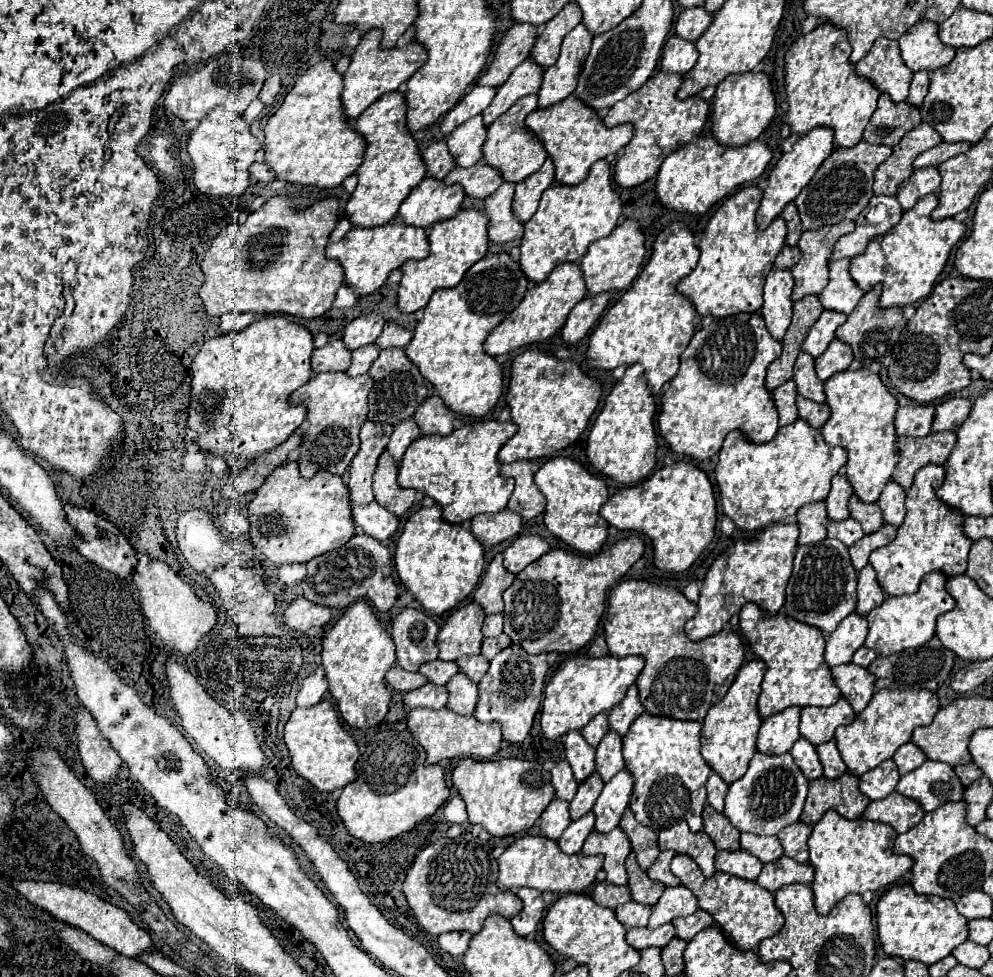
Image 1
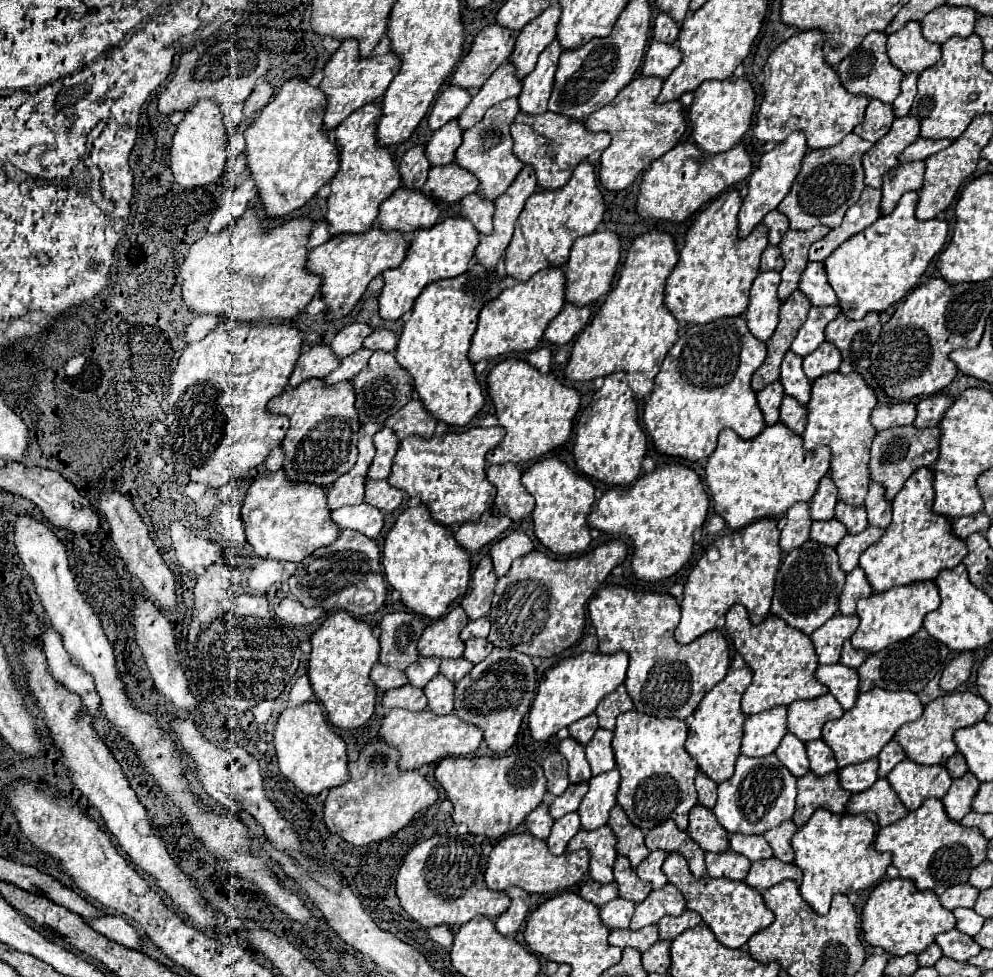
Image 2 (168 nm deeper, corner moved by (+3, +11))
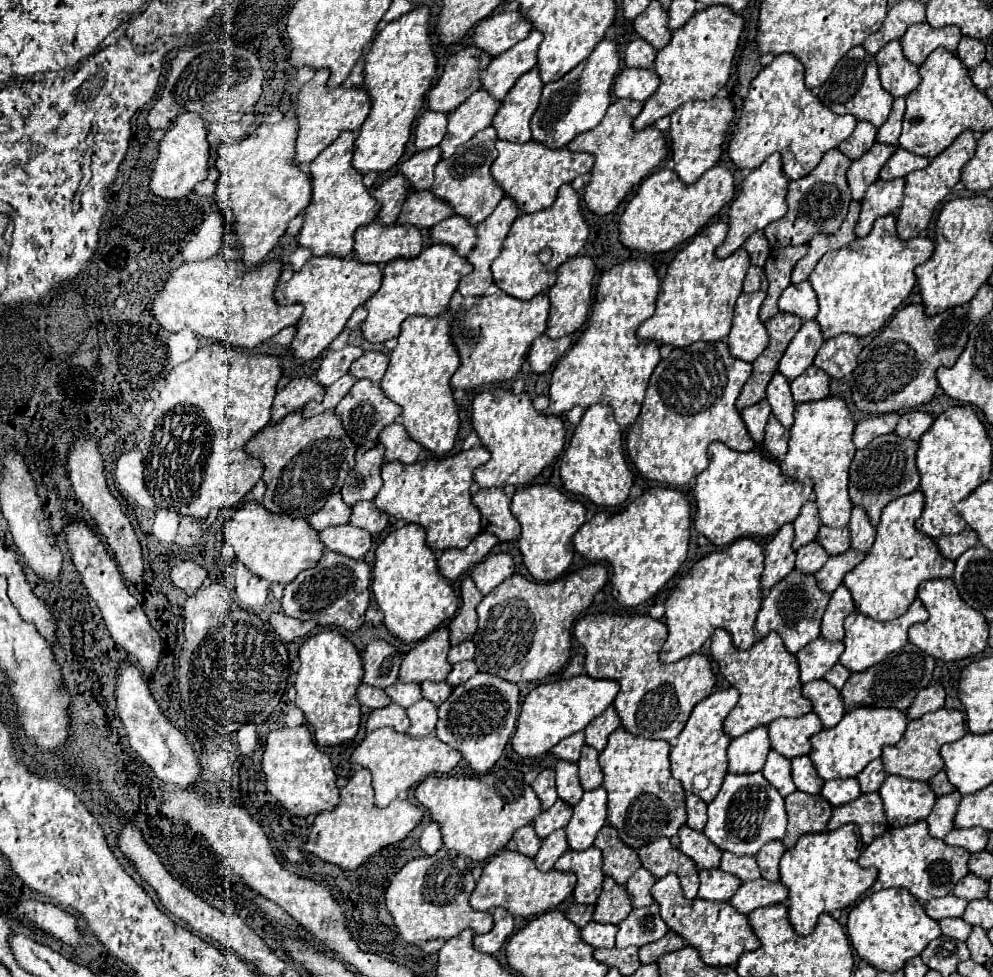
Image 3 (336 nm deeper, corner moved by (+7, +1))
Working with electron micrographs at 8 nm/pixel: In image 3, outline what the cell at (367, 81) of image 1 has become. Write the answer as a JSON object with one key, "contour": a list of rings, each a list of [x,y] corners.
{"contour":[[[317,70],[317,74],[301,88],[297,94],[297,120],[299,120],[299,136],[297,136],[297,156],[295,162],[311,162],[315,160],[343,130],[359,130],[365,118],[369,116],[371,98],[363,86],[345,88],[339,86],[329,90],[327,86],[329,70]]]}

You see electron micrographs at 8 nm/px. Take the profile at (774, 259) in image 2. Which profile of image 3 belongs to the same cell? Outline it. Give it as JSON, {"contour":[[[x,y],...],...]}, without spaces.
{"contour":[[[751,266],[745,276],[743,292],[753,292],[753,290],[767,290],[767,274],[759,266]]]}

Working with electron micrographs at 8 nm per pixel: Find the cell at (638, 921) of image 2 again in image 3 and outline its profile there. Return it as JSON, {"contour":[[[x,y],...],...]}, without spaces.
{"contour":[[[651,904],[647,908],[637,908],[633,910],[621,924],[617,932],[617,948],[627,948],[627,946],[645,946],[649,942],[659,940],[665,936],[669,928],[665,926],[663,918],[659,916],[659,906]]]}

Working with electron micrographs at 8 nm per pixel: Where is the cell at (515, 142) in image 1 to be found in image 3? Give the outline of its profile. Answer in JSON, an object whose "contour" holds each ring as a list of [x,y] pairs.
{"contour":[[[489,126],[477,132],[467,144],[459,146],[453,156],[441,160],[435,168],[435,182],[431,186],[431,192],[447,200],[455,208],[455,214],[469,218],[471,224],[479,224],[481,220],[485,220],[505,196],[497,180],[491,176],[491,164],[497,158],[497,148],[495,148],[497,140],[499,140],[497,130]]]}

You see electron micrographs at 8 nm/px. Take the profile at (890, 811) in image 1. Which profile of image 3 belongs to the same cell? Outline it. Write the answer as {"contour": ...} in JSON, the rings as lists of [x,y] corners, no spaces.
{"contour":[[[879,792],[861,794],[857,800],[833,808],[833,816],[827,830],[837,830],[843,824],[857,824],[861,830],[863,844],[871,844],[873,838],[887,832],[887,818],[883,812],[883,802]]]}

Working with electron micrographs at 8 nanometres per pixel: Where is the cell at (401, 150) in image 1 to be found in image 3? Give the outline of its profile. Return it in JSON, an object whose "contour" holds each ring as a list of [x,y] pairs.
{"contour":[[[357,132],[339,134],[339,138],[327,146],[313,162],[311,162],[311,178],[313,178],[313,198],[305,210],[305,224],[299,232],[299,244],[313,250],[313,256],[339,256],[347,258],[355,246],[355,230],[363,224],[369,224],[377,218],[381,204],[371,196],[371,190],[363,184],[363,174],[357,174],[351,166],[353,142],[357,140]]]}

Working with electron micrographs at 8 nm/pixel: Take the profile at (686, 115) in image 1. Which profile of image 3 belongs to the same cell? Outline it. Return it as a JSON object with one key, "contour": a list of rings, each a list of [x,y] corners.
{"contour":[[[629,98],[615,100],[609,106],[605,120],[601,120],[599,126],[575,136],[567,144],[569,150],[595,154],[595,164],[591,170],[593,176],[585,186],[585,204],[595,214],[613,212],[617,204],[625,198],[625,194],[645,176],[649,176],[667,158],[667,140],[661,130],[657,130],[653,124],[643,130],[633,130],[633,120],[639,116],[641,110],[643,110],[643,102]]]}

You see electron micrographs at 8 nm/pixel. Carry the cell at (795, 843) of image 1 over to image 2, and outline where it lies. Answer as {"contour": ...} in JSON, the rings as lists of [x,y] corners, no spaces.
{"contour":[[[787,820],[785,824],[779,824],[777,828],[771,828],[765,832],[765,840],[773,848],[773,856],[781,862],[793,862],[793,848],[791,848],[791,838],[797,832],[797,826]]]}

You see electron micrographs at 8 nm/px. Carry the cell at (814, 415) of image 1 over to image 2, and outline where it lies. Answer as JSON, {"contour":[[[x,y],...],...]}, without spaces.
{"contour":[[[785,396],[781,406],[779,406],[779,420],[793,432],[793,434],[803,434],[805,430],[805,406],[797,404],[791,396]]]}

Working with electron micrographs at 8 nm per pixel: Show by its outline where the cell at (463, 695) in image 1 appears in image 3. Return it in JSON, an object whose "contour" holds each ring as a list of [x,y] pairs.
{"contour":[[[425,698],[419,700],[417,704],[407,708],[407,716],[411,720],[411,726],[407,730],[411,736],[421,738],[421,736],[427,736],[427,734],[435,732],[435,726],[437,726],[437,706],[433,706],[433,702],[429,702]]]}

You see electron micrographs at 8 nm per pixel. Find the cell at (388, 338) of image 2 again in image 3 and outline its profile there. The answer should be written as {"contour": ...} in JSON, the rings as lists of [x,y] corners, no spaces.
{"contour":[[[365,352],[361,358],[357,358],[351,364],[351,374],[355,378],[369,378],[373,382],[379,382],[387,370],[389,356],[383,352]]]}

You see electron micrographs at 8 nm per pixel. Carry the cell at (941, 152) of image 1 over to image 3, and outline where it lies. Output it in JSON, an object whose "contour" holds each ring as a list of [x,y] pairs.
{"contour":[[[899,148],[891,158],[889,162],[881,168],[879,176],[881,180],[893,180],[893,178],[901,178],[909,172],[915,172],[915,170],[921,170],[929,164],[931,160],[925,158],[925,156],[919,156],[919,154],[913,154],[913,152],[907,152],[903,148]]]}

